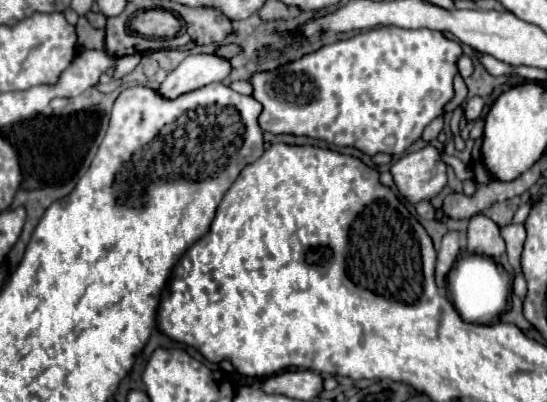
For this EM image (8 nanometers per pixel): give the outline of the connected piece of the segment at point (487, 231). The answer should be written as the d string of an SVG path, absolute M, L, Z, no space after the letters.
M476 214L468 222L468 252L498 258L506 252L498 226L484 214Z

